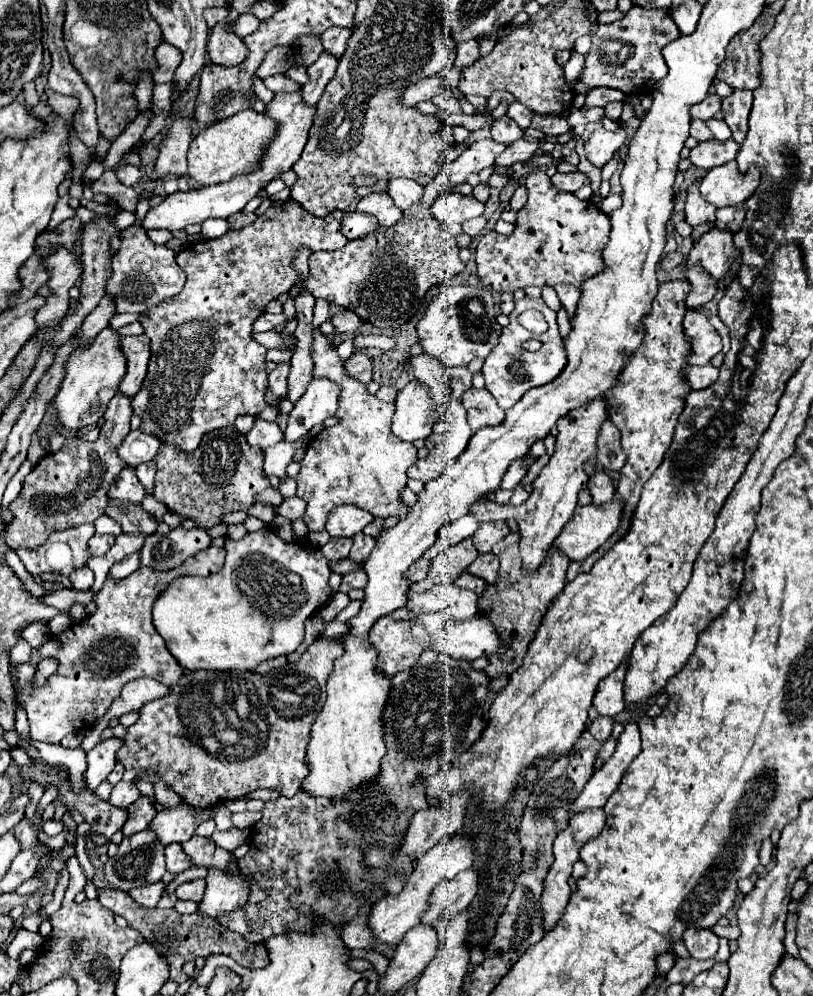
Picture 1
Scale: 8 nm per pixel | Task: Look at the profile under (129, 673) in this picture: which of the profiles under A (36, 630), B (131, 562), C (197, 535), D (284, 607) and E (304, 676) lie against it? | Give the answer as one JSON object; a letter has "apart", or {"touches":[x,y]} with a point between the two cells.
{"A":{"touches":[44,643]},"B":{"touches":[124,577]},"C":{"touches":[178,565]},"D":{"touches":[164,591]},"E":{"touches":[179,680]}}

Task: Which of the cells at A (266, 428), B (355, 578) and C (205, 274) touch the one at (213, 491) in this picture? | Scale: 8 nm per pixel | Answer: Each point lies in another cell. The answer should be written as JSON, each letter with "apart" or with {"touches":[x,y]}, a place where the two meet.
{"A":{"touches":[252,445]},"B":"apart","C":{"touches":[200,441]}}

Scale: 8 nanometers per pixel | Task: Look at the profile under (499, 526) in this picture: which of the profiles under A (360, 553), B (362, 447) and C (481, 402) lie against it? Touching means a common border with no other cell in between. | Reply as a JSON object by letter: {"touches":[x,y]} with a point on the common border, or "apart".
{"A":"apart","B":"apart","C":"apart"}

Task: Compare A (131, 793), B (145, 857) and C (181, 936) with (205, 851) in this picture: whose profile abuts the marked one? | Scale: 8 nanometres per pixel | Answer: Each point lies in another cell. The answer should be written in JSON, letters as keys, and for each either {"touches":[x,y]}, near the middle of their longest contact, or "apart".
{"A":"apart","B":"apart","C":"apart"}

